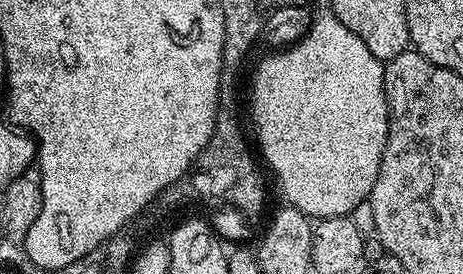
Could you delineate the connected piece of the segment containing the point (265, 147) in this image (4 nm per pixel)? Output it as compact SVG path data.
M329 18L322 19L301 36L303 38L295 46L268 55L254 70L254 130L258 133L258 146L262 149L262 154L266 157L271 172L278 177L278 186L282 189L282 194L286 197L285 201L289 205L304 212L311 220L350 216L355 213L353 210L361 202L363 205L369 199L372 184L376 184L376 176L380 172L380 160L384 156L384 148L388 140L390 113L384 92L386 68L376 56L372 56L372 52L368 52L368 44L364 44L364 40L360 40L360 36L356 36L356 32L344 28L344 24L340 24L340 20L334 22Z

